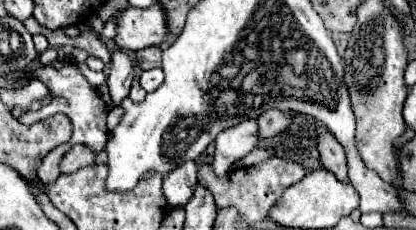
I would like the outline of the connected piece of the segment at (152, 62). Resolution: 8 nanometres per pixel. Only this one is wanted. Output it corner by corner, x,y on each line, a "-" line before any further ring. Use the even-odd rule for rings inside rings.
151,46
141,52
135,52
135,58
141,66
141,70
151,70
151,68
161,68
161,48

